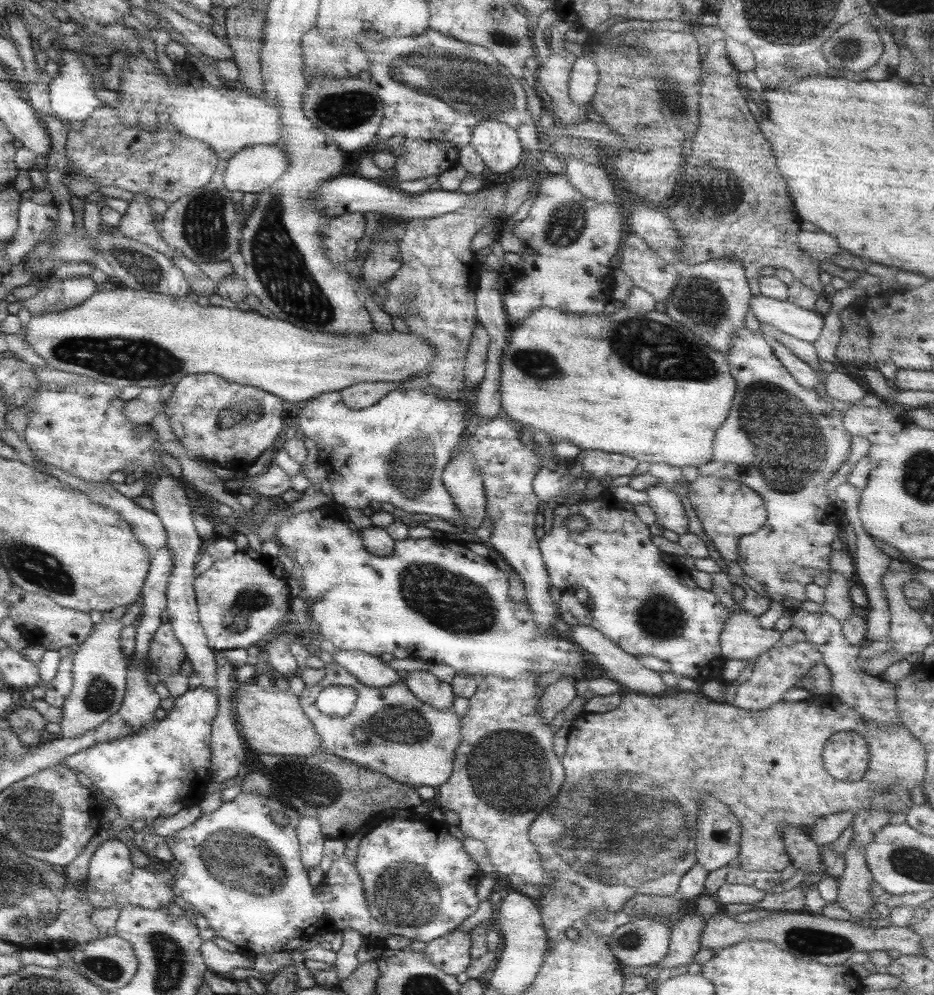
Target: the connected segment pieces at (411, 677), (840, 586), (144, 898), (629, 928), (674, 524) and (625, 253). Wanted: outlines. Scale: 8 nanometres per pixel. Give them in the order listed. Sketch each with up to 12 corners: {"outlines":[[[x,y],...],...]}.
{"outlines":[[[429,671],[408,672],[405,685],[438,710],[453,706],[455,694]],[[828,575],[824,610],[843,623],[855,609],[850,589],[855,578]],[[117,838],[91,852],[85,888],[98,909],[166,909],[178,898],[136,867]],[[636,919],[609,936],[622,966],[656,967],[671,923]],[[658,483],[648,486],[646,505],[662,530],[680,536],[689,527],[681,498]],[[627,231],[619,265],[657,302],[673,294],[679,274]]]}

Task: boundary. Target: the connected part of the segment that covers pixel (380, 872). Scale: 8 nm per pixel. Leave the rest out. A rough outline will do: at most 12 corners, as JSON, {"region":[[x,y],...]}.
{"region":[[388,818],[355,867],[390,934],[430,942],[479,908],[443,820]]}

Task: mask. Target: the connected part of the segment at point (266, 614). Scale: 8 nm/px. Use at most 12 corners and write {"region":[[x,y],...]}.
{"region":[[256,547],[196,576],[210,648],[263,645],[292,599]]}

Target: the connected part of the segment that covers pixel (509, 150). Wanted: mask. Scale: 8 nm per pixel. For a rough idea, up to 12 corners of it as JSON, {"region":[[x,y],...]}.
{"region":[[495,119],[474,127],[469,144],[501,175],[518,166],[517,132]]}

